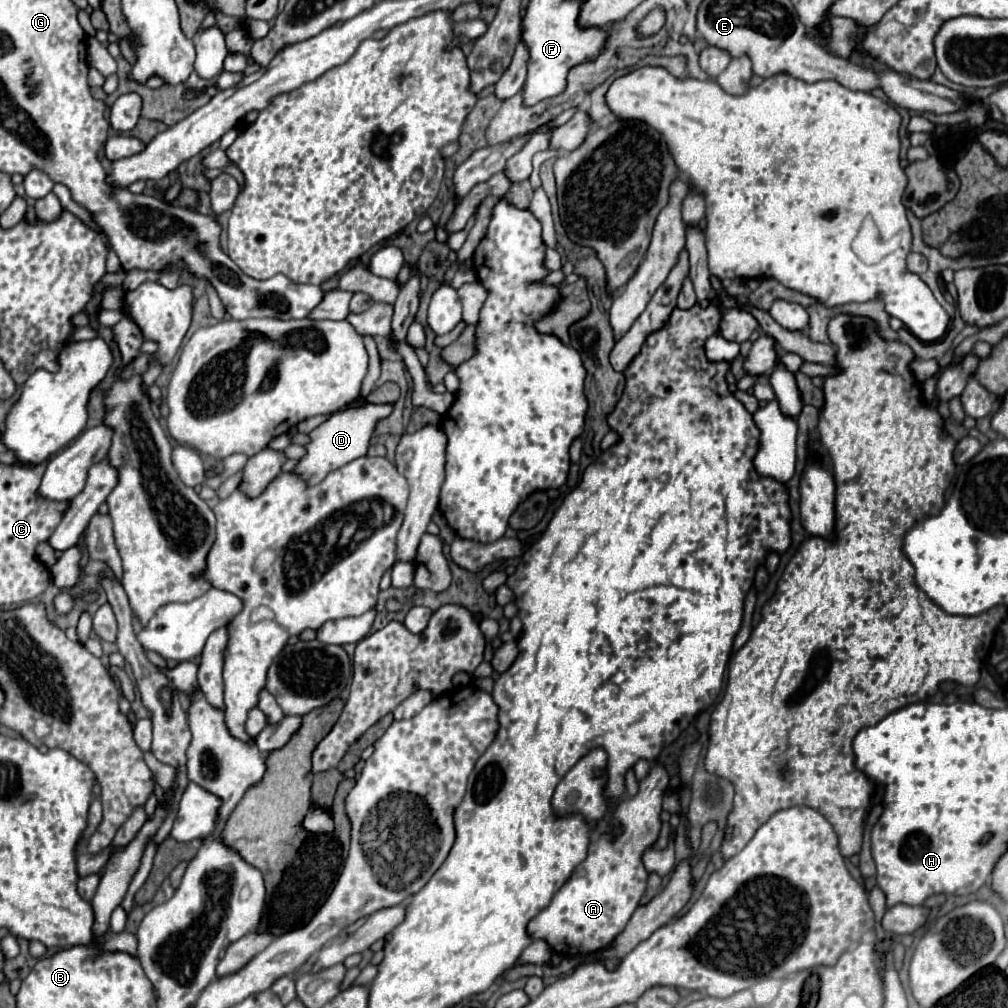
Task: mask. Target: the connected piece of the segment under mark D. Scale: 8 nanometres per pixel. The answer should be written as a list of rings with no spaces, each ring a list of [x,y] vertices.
[[[363,403],[357,407],[347,407],[341,411],[335,411],[329,415],[329,419],[325,419],[319,427],[315,427],[309,433],[309,443],[305,445],[307,453],[297,461],[295,469],[291,473],[299,475],[307,485],[315,485],[321,483],[325,479],[327,473],[347,465],[349,461],[367,455],[367,447],[369,441],[373,437],[373,431],[377,427],[377,423],[385,417],[389,417],[395,409],[395,403]]]

